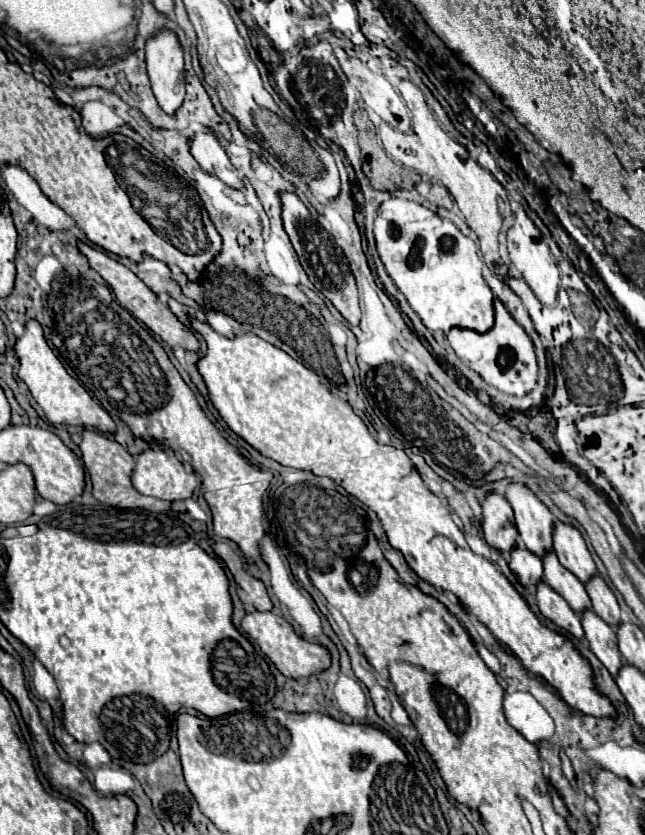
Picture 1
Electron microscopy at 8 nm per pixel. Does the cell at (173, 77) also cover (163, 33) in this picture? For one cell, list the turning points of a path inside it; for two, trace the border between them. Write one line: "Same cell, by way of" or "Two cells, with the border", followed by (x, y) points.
Same cell, by way of (172, 77)

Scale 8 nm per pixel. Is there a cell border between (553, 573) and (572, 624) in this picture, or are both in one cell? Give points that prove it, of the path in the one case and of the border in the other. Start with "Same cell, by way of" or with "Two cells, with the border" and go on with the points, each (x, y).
Two cells, with the border (543, 579), (550, 588), (553, 588), (560, 596), (564, 597), (564, 600), (568, 602), (569, 607), (574, 612), (580, 615)

